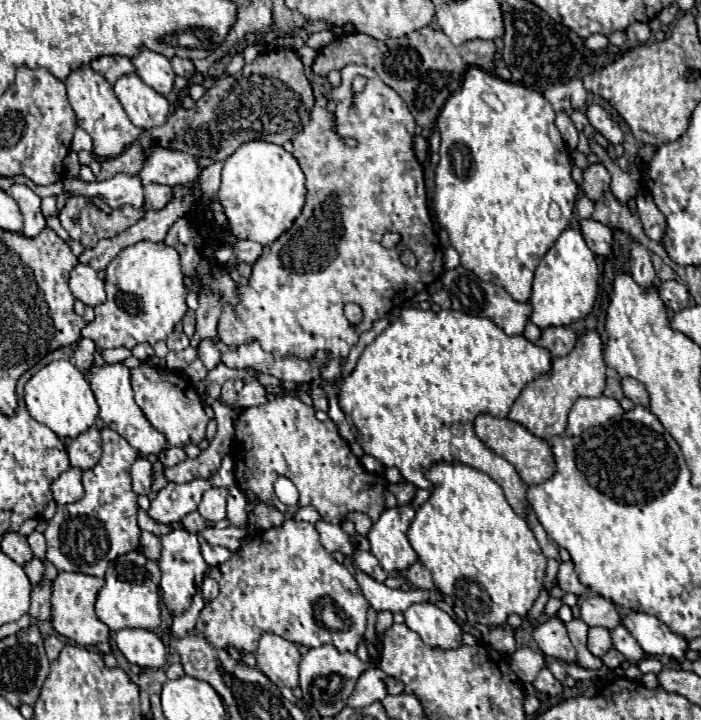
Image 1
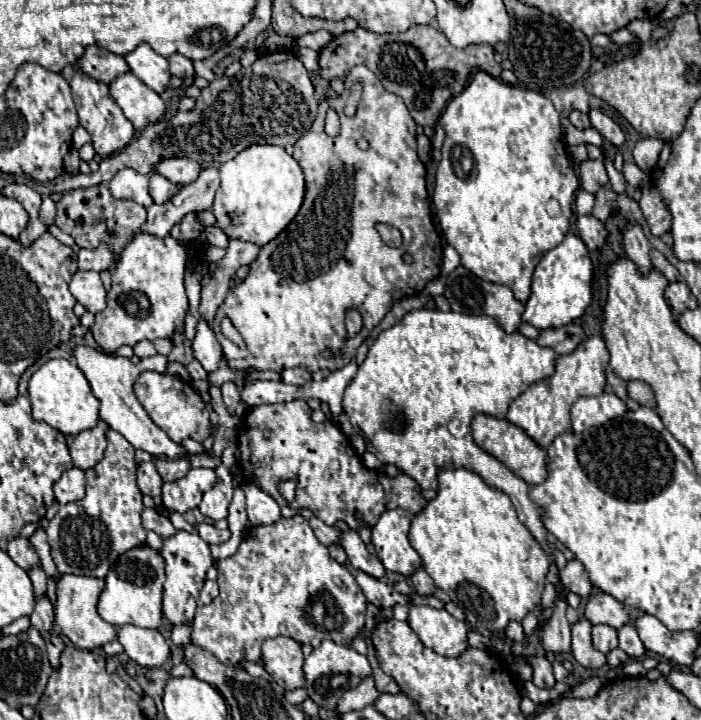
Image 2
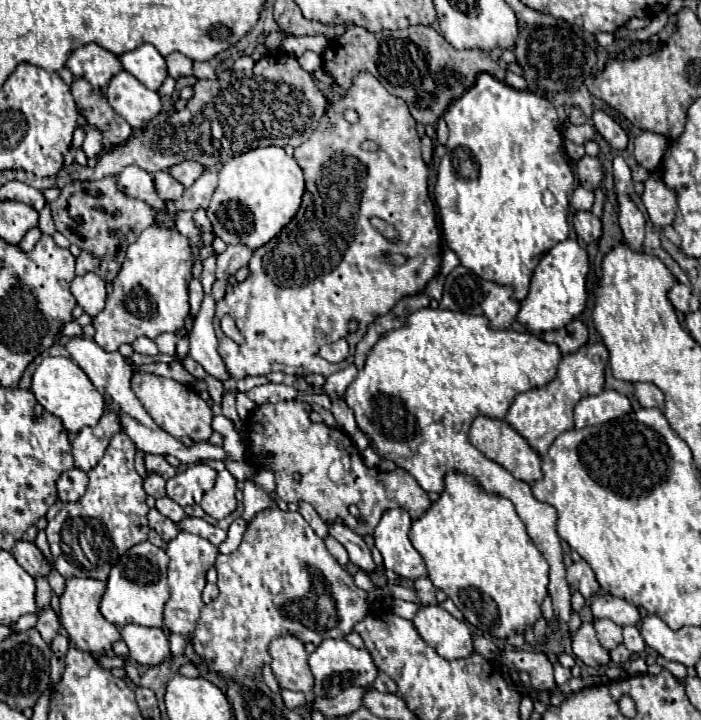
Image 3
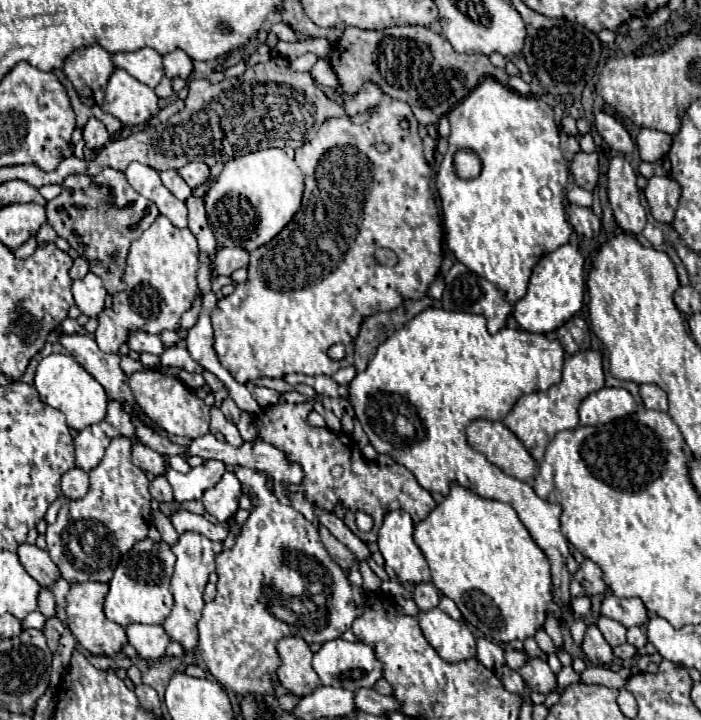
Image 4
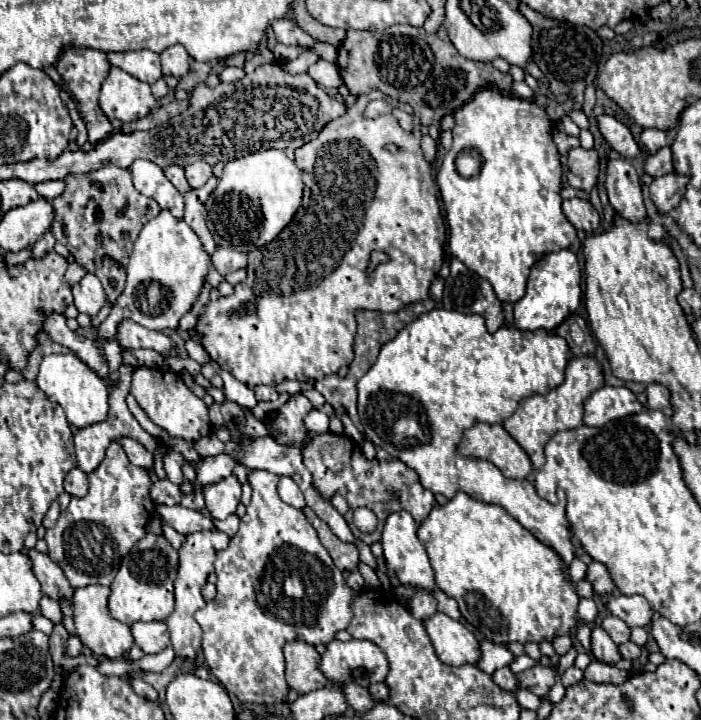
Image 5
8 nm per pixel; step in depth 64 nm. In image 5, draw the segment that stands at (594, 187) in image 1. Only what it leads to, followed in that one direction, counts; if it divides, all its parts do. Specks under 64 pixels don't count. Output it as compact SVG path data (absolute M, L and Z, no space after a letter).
M582 146L570 148L566 158L566 180L568 186L576 190L590 192L598 178L598 154L596 150L586 150Z

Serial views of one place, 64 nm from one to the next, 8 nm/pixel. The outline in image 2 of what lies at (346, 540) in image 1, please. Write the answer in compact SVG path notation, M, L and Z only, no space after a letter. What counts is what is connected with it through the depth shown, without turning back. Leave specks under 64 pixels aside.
M300 508L300 514L310 522L310 526L312 526L312 530L314 530L316 538L318 538L322 544L330 546L330 544L338 542L340 532L338 532L336 526L328 526L328 524L324 524L324 522L322 522L320 518L316 518L316 516L312 514L312 510L308 510L308 508Z

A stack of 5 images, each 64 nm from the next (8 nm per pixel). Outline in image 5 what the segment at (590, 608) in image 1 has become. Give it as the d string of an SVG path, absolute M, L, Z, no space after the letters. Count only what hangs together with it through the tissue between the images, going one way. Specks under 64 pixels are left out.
M614 596L608 602L608 610L622 618L630 628L648 626L654 616L654 610L644 596Z

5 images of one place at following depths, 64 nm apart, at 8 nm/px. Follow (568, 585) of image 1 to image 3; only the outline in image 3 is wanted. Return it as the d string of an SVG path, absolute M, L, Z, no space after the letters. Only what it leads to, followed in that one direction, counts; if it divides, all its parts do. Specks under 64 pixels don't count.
M580 560L580 562L574 562L568 572L566 572L566 578L570 582L570 586L578 588L578 592L588 600L592 594L596 594L600 590L600 584L596 580L596 574L592 572L590 564Z

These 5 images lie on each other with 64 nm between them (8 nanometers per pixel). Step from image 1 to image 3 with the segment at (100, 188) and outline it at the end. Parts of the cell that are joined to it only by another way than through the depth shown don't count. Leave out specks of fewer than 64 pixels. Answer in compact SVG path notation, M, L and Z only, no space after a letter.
M128 166L118 174L118 186L134 198L140 198L154 206L156 210L166 210L166 200L160 198L154 186L154 176L150 172L144 172L142 168Z

